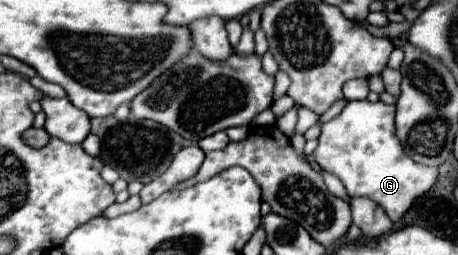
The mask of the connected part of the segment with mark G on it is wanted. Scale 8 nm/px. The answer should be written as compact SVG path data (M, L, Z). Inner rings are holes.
M348 102L336 118L322 124L314 158L326 172L340 178L352 198L372 198L394 222L398 222L414 200L424 196L438 178L436 166L422 166L412 158L406 158L406 152L394 134L394 106L382 102Z

